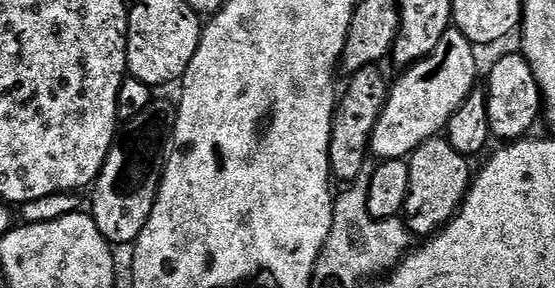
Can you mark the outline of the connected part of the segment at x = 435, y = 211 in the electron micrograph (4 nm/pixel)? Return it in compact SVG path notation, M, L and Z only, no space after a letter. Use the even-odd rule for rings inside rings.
M434 138L423 142L423 146L416 148L413 155L408 157L407 163L411 174L411 182L408 186L407 202L403 213L404 222L414 237L436 236L457 215L457 211L461 209L465 202L465 196L469 193L471 183L470 161L463 154L459 154L459 150L455 150L455 146L451 146L448 139Z

